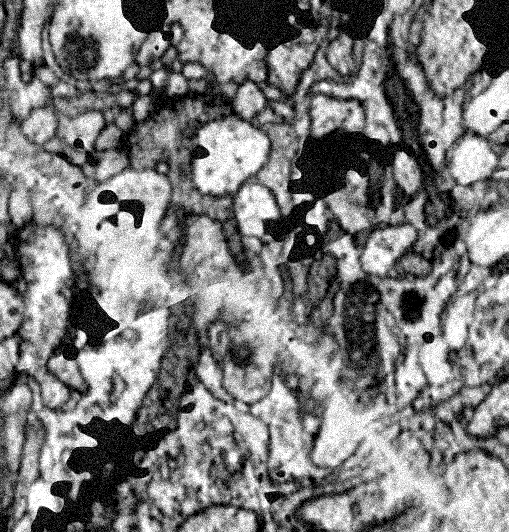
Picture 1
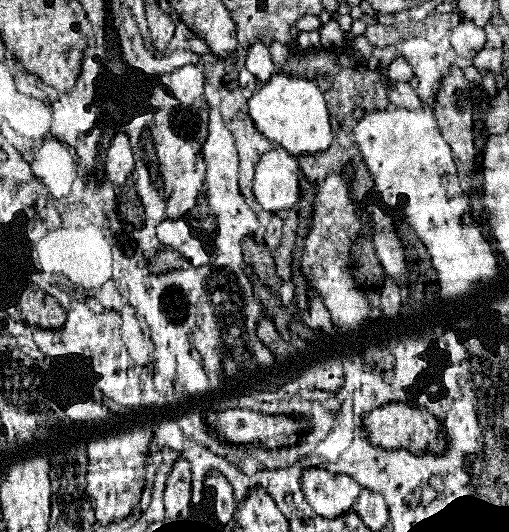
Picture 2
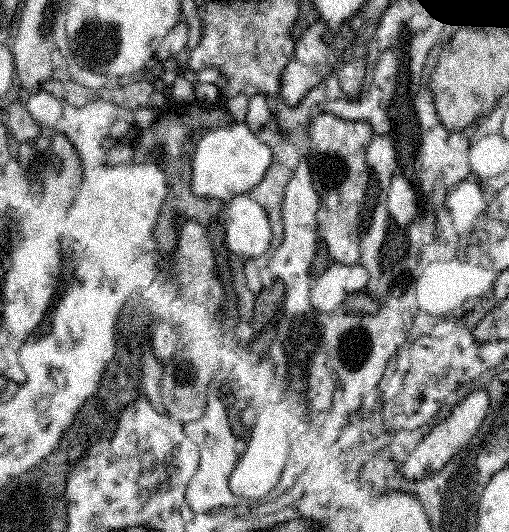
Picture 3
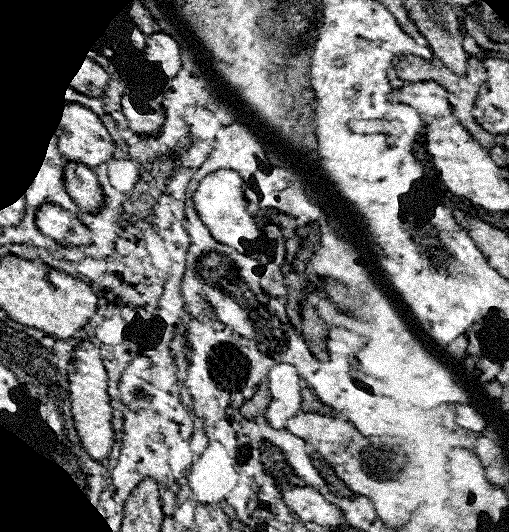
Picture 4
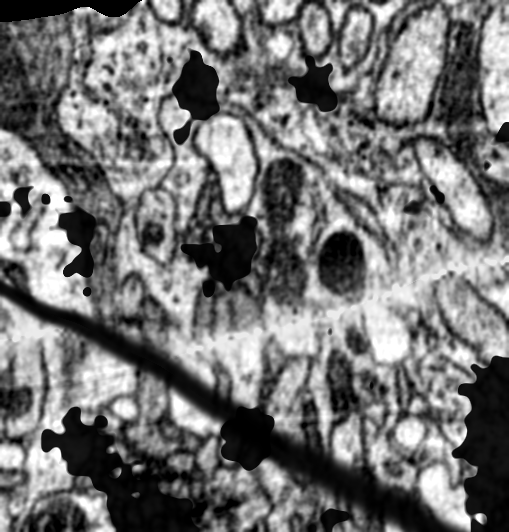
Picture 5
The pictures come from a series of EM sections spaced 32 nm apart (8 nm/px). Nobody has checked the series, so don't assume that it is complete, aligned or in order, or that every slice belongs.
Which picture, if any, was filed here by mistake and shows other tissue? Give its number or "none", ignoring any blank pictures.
none

